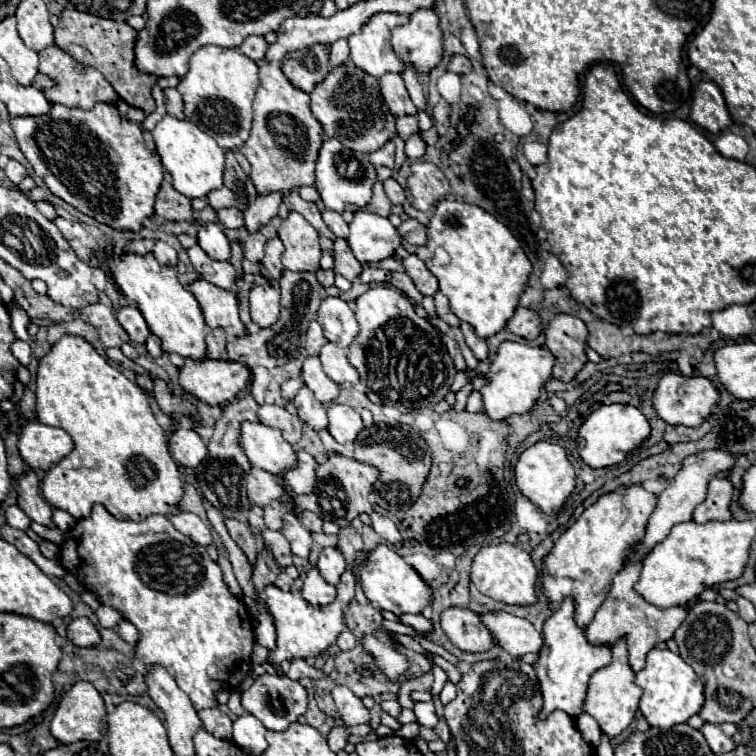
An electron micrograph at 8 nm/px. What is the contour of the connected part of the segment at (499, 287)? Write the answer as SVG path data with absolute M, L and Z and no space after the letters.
M444 199L436 205L434 217L428 225L426 247L430 251L436 247L444 247L448 251L447 256L446 251L436 250L432 257L434 265L448 264L446 267L434 267L428 263L428 269L438 277L440 291L450 299L454 315L460 321L470 323L482 339L500 333L514 315L532 273L532 263L510 229L478 205Z

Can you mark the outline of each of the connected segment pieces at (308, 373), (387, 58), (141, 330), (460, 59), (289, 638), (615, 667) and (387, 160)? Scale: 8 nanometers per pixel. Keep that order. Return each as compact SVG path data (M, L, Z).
M306 357L304 365L302 365L302 379L306 383L306 387L314 393L314 397L320 403L330 403L338 397L340 393L340 385L334 383L324 371L322 371L322 363L318 357Z
M374 13L360 33L350 35L350 59L354 65L372 77L382 77L385 73L402 73L408 65L398 61L394 49L390 49L390 33L398 25L406 25L408 17L400 13Z
M120 307L116 311L116 319L118 323L126 329L126 333L130 335L132 341L136 343L144 343L150 335L150 329L142 317L142 313L136 307Z
M452 55L452 57L450 57L448 71L462 75L462 73L468 73L470 69L472 69L472 63L470 63L468 57L464 57L464 55Z
M346 569L342 573L342 579L338 583L338 597L334 603L318 607L318 605L310 605L306 599L300 597L298 591L282 591L274 585L268 585L264 589L266 601L268 601L268 609L276 619L276 627L278 627L278 649L272 653L272 661L274 663L282 663L282 661L292 661L292 659L308 659L308 657L316 657L320 653L324 653L328 647L332 647L338 639L338 635L342 633L344 625L344 607L354 599L354 585L356 585L356 575Z
M622 637L612 647L612 663L608 667L598 669L590 677L584 711L598 721L602 733L606 733L608 737L616 737L632 723L632 719L634 719L634 715L638 711L640 697L642 697L642 689L636 687L636 683L634 683L634 671L630 669L628 653L626 653L626 639Z
M388 141L382 149L374 151L368 155L372 165L384 165L384 167L394 167L394 141Z

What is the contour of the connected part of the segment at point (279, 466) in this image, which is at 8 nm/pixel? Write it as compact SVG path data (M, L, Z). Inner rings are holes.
M246 421L242 423L240 441L250 463L258 469L282 475L286 469L292 469L296 465L296 451L278 429Z

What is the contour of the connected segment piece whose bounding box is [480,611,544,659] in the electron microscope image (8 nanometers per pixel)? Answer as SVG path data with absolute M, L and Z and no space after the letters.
M496 611L480 617L482 623L490 629L494 641L506 649L514 659L520 659L526 653L540 653L544 639L534 629L534 625L522 617Z

